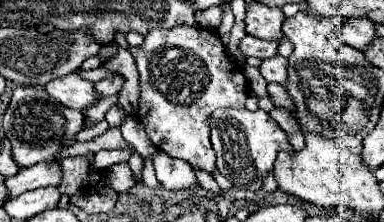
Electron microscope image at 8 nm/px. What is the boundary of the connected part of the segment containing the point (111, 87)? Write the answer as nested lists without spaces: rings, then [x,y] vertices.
[[[115,75],[113,79],[103,79],[103,81],[95,83],[97,95],[101,95],[101,99],[103,99],[103,97],[109,97],[109,95],[117,95],[123,83],[125,83],[125,79],[119,77],[119,75]]]

